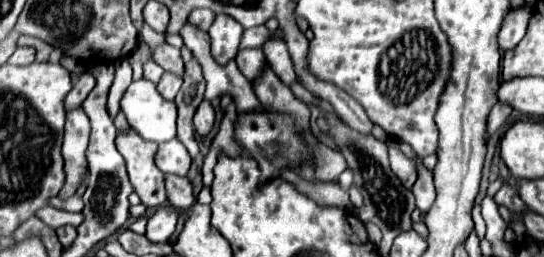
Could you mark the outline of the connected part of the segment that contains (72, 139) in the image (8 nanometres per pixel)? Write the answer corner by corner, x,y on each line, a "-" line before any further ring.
79,110
67,112
67,124
65,124
65,142
63,142
63,158
65,158
65,172
67,172
67,182
61,190
61,198
69,198
75,194
75,186
81,184
83,172
87,170
87,160
85,160
85,150
89,144
89,118

